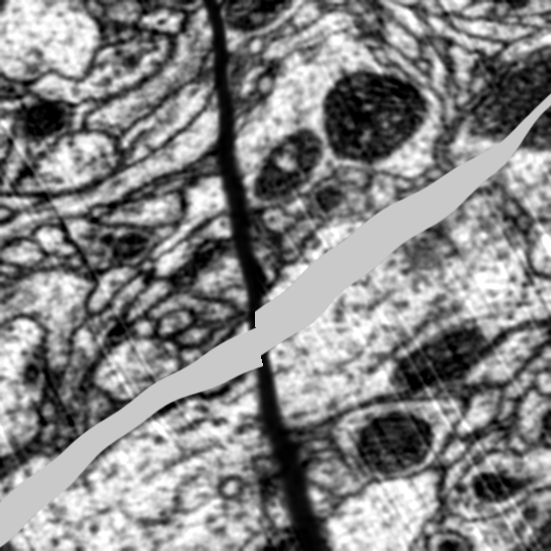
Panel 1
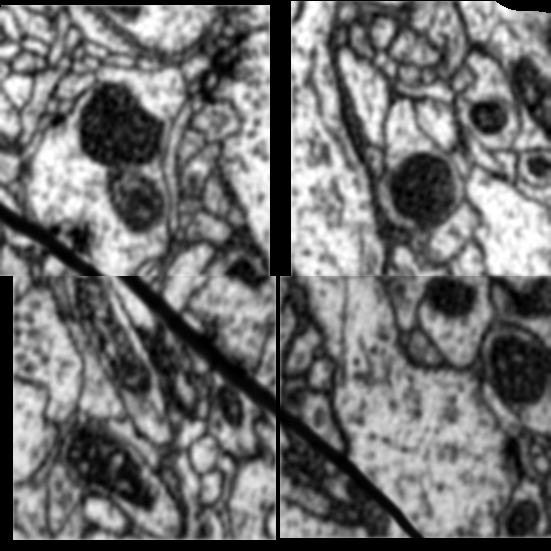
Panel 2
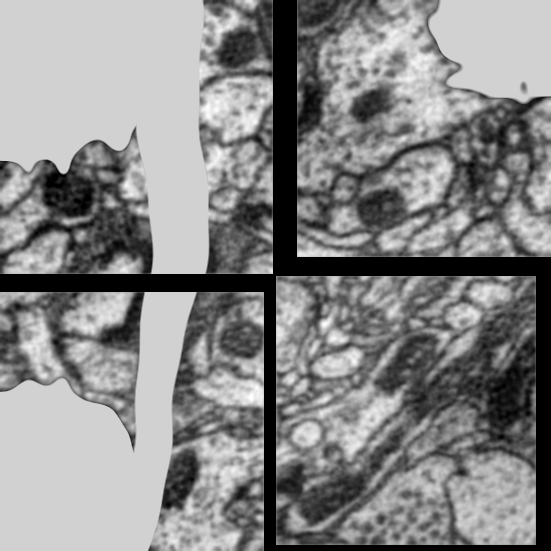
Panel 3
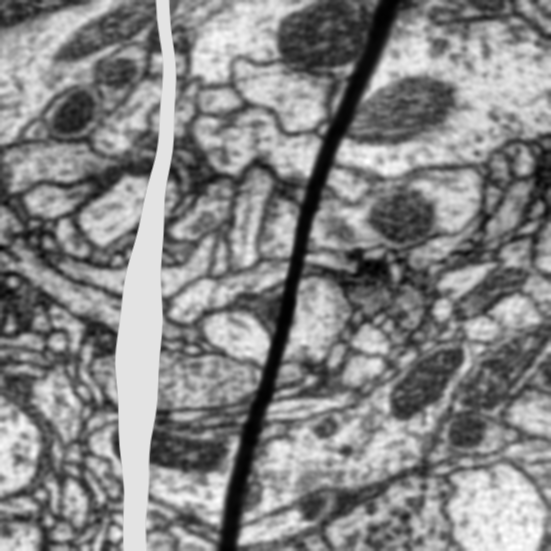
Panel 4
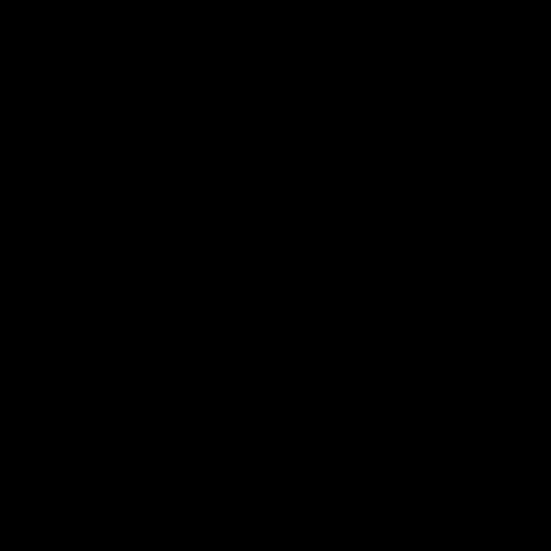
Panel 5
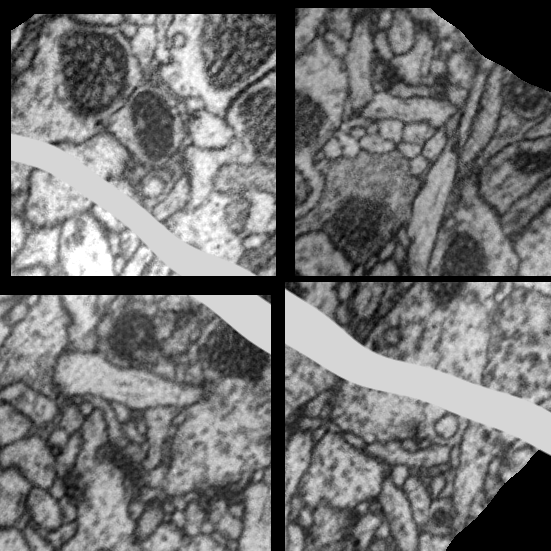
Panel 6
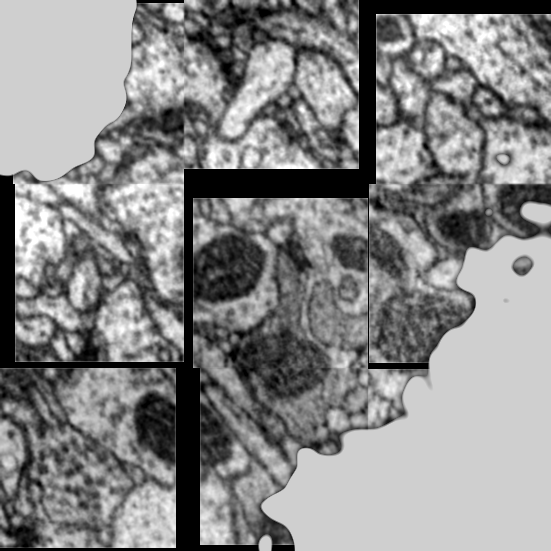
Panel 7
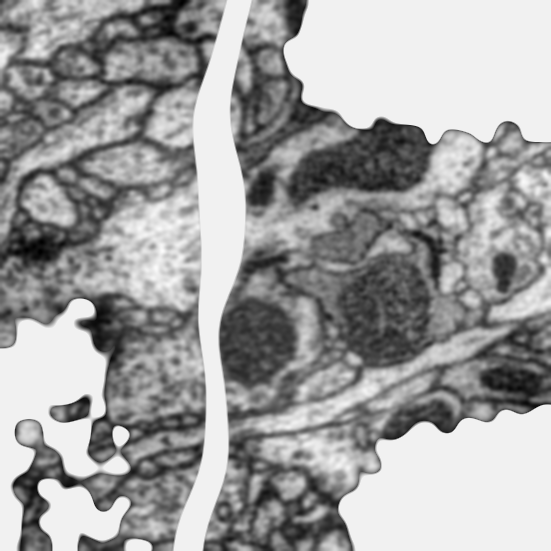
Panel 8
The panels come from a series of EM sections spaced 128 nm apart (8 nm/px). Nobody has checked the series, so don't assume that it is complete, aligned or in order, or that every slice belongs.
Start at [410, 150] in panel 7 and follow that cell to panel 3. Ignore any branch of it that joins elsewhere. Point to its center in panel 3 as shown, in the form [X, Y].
[31, 266]

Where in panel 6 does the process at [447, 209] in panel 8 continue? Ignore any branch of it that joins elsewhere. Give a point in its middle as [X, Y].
[434, 112]

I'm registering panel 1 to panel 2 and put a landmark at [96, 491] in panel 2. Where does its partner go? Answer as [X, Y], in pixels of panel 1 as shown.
[3, 147]

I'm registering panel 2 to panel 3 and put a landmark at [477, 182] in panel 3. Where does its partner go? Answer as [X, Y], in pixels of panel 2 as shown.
[320, 465]

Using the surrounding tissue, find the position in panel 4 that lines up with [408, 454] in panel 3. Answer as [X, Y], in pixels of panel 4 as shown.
[418, 464]

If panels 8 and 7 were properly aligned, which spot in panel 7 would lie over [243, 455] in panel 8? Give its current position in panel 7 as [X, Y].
[106, 282]

